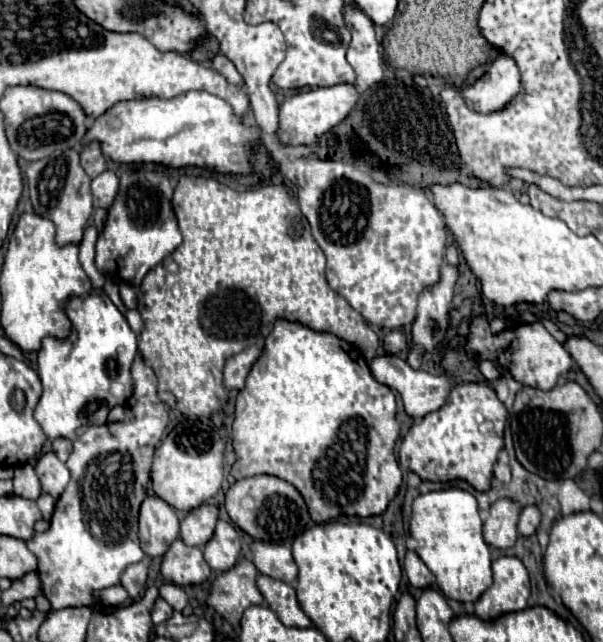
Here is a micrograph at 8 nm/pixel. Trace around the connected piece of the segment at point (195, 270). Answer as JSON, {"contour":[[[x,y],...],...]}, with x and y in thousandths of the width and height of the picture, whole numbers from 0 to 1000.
{"contour":[[[302,274],[295,290],[292,290],[292,296],[289,296],[289,330],[292,330],[295,352],[299,352],[299,361],[305,368],[305,377],[282,397],[289,408],[279,408],[279,417],[265,411],[265,414],[252,417],[235,436],[235,445],[232,445],[232,455],[235,455],[232,492],[239,498],[239,514],[235,514],[232,530],[229,530],[229,545],[232,545],[235,558],[239,558],[239,567],[245,567],[262,586],[262,617],[282,636],[292,632],[308,648],[315,648],[315,645],[322,645],[322,648],[352,648],[355,642],[371,639],[371,632],[378,629],[378,607],[371,604],[371,567],[375,567],[375,561],[391,555],[391,551],[398,551],[411,539],[434,536],[441,530],[441,523],[451,517],[454,502],[461,495],[468,495],[468,492],[478,495],[478,498],[498,502],[498,505],[504,505],[504,508],[511,508],[511,511],[517,511],[524,517],[547,517],[547,520],[574,530],[577,536],[590,539],[607,561],[620,558],[624,542],[627,542],[627,523],[614,514],[614,508],[604,505],[604,495],[567,461],[561,461],[544,445],[541,430],[537,430],[537,417],[541,417],[537,393],[531,389],[531,383],[517,371],[514,349],[501,336],[491,308],[474,296],[474,290],[438,290],[438,293],[431,293],[425,299],[391,299],[391,296],[365,287],[355,277]]]}

